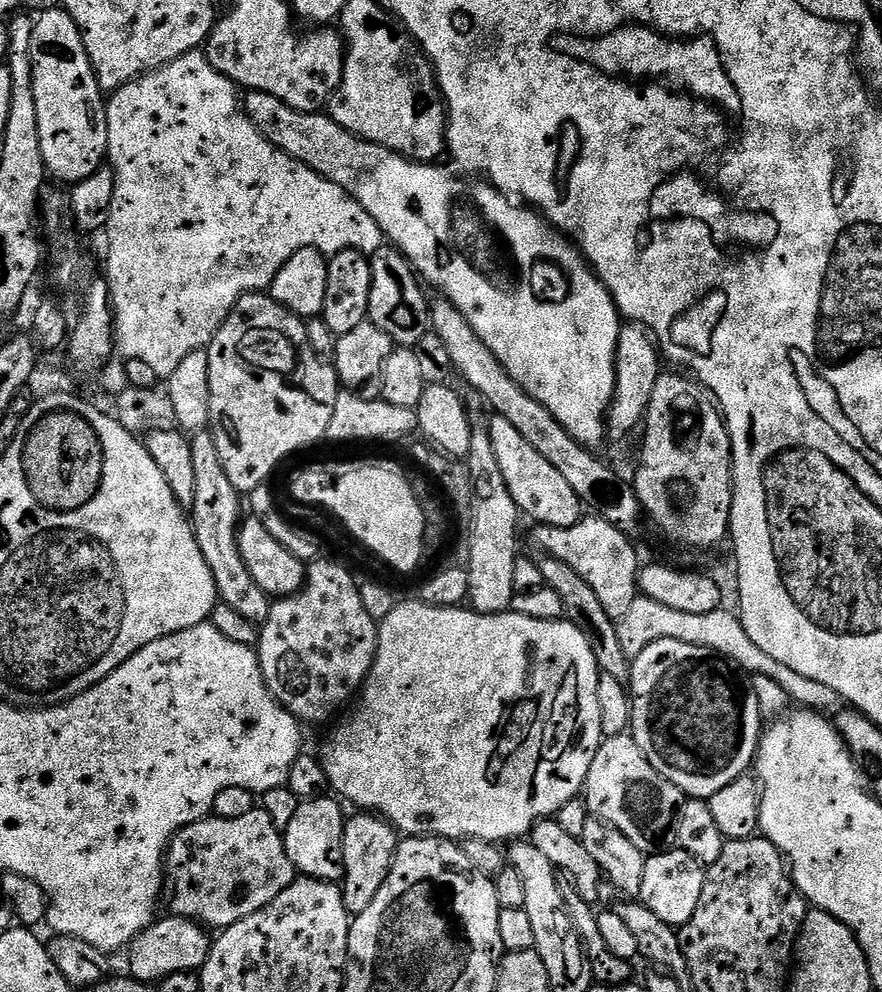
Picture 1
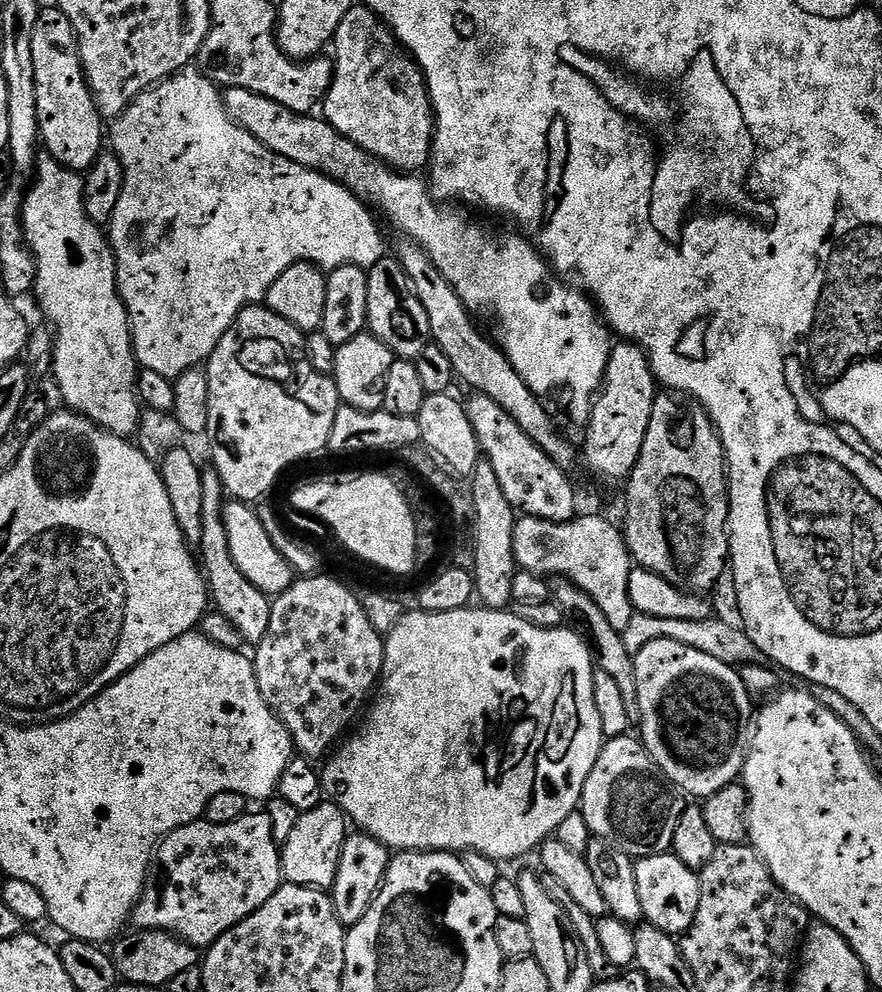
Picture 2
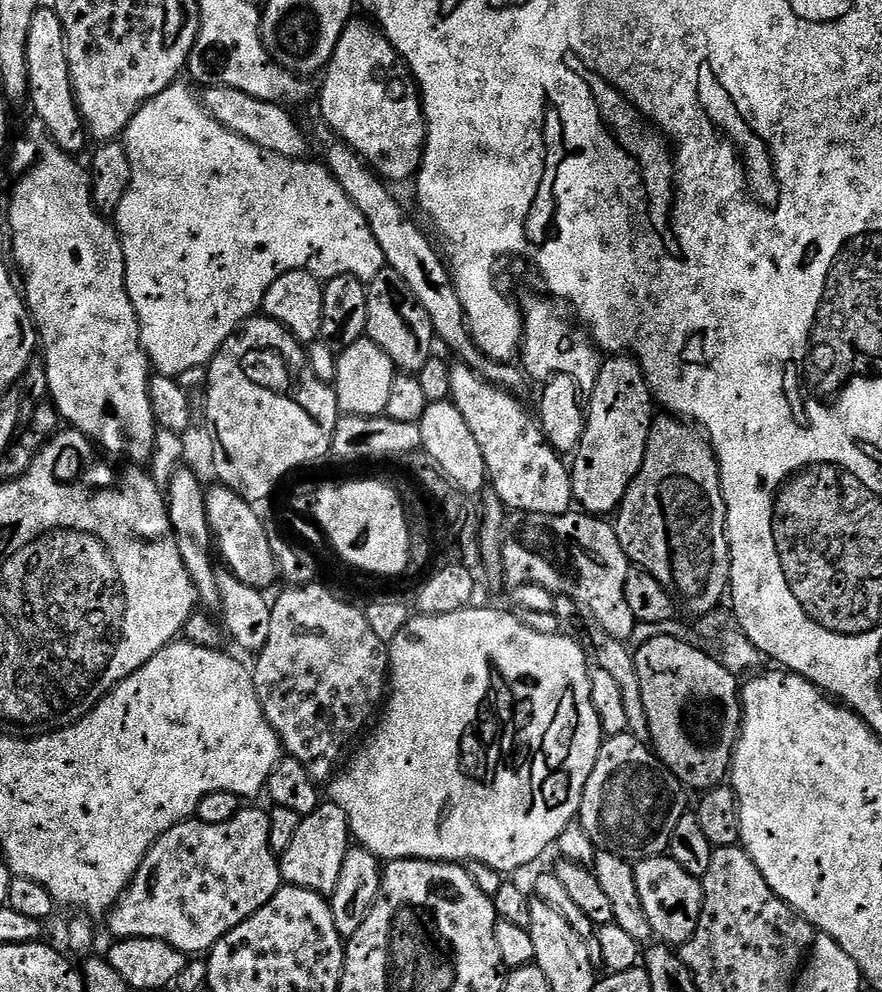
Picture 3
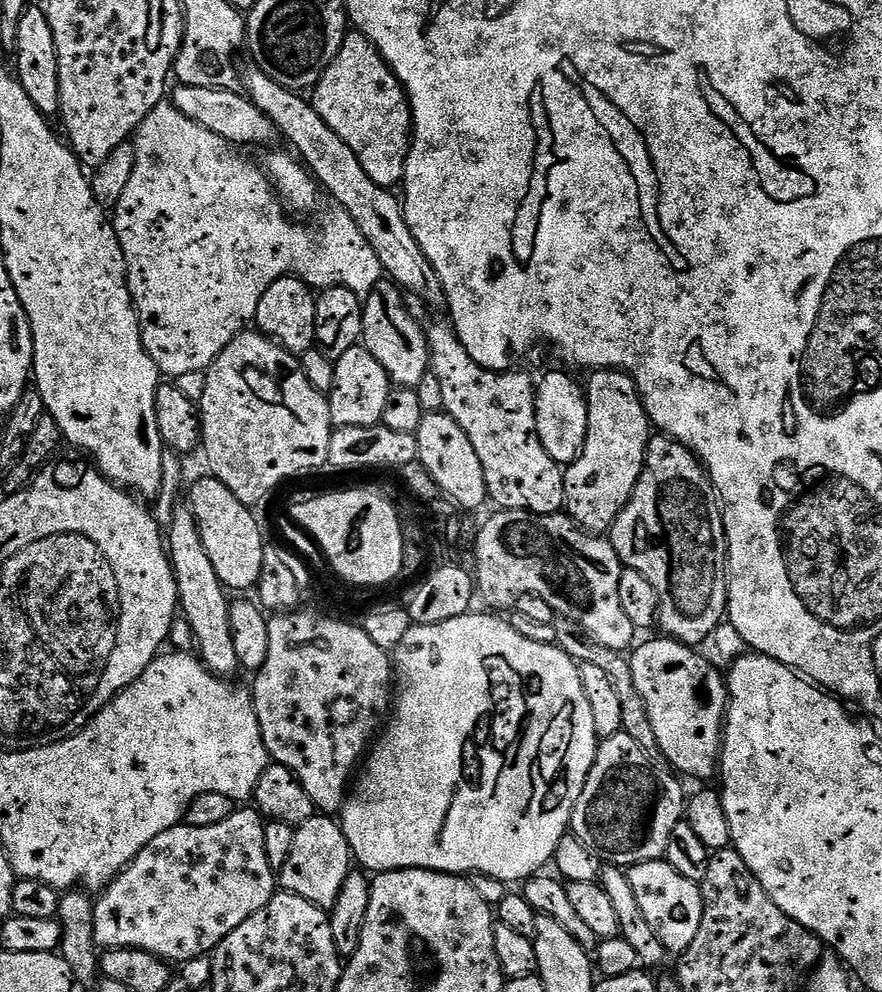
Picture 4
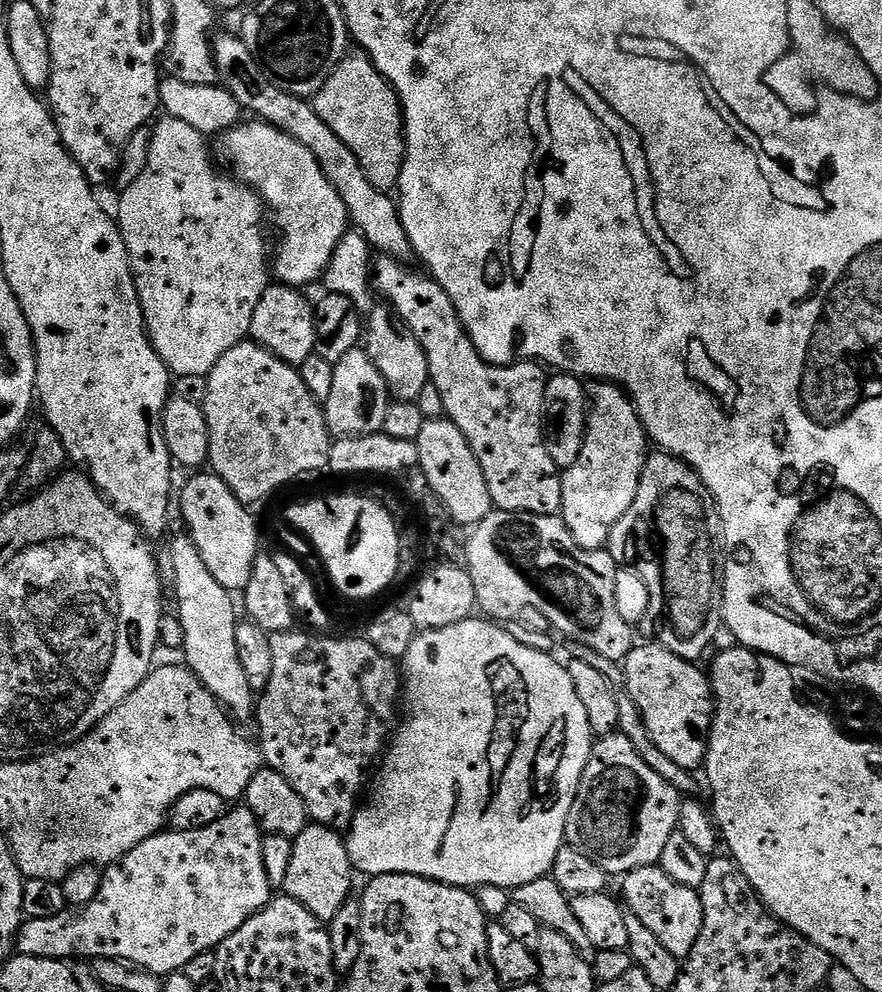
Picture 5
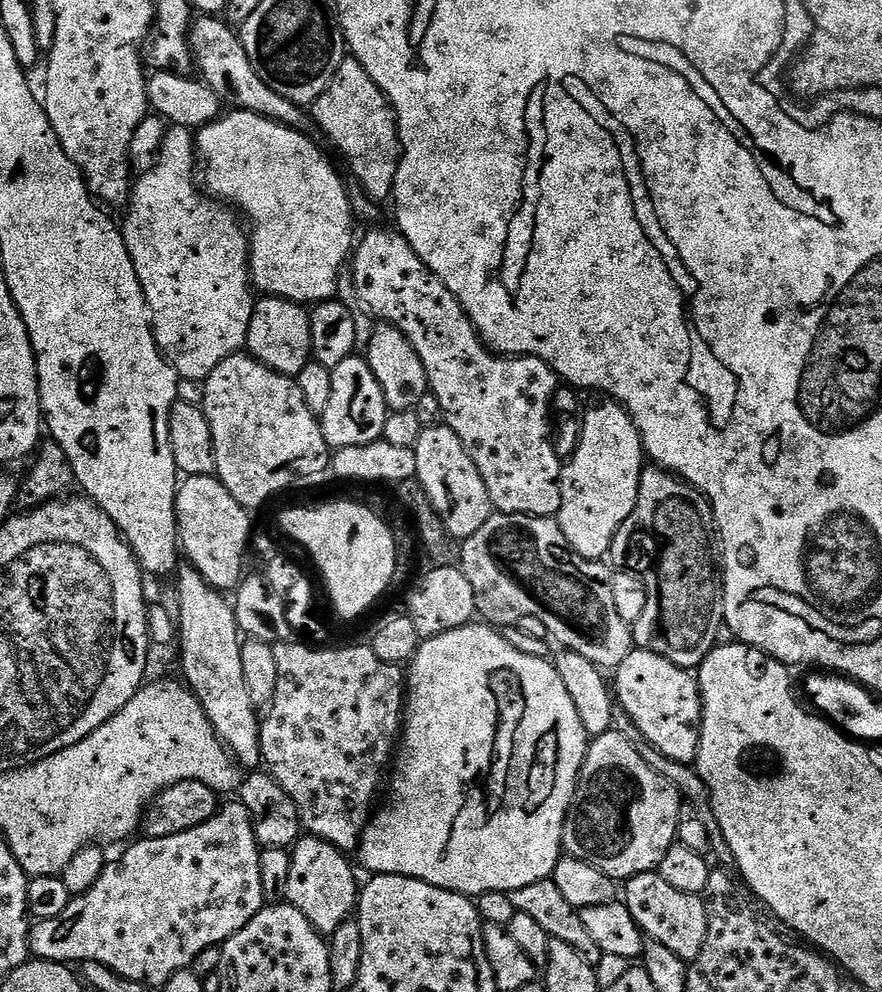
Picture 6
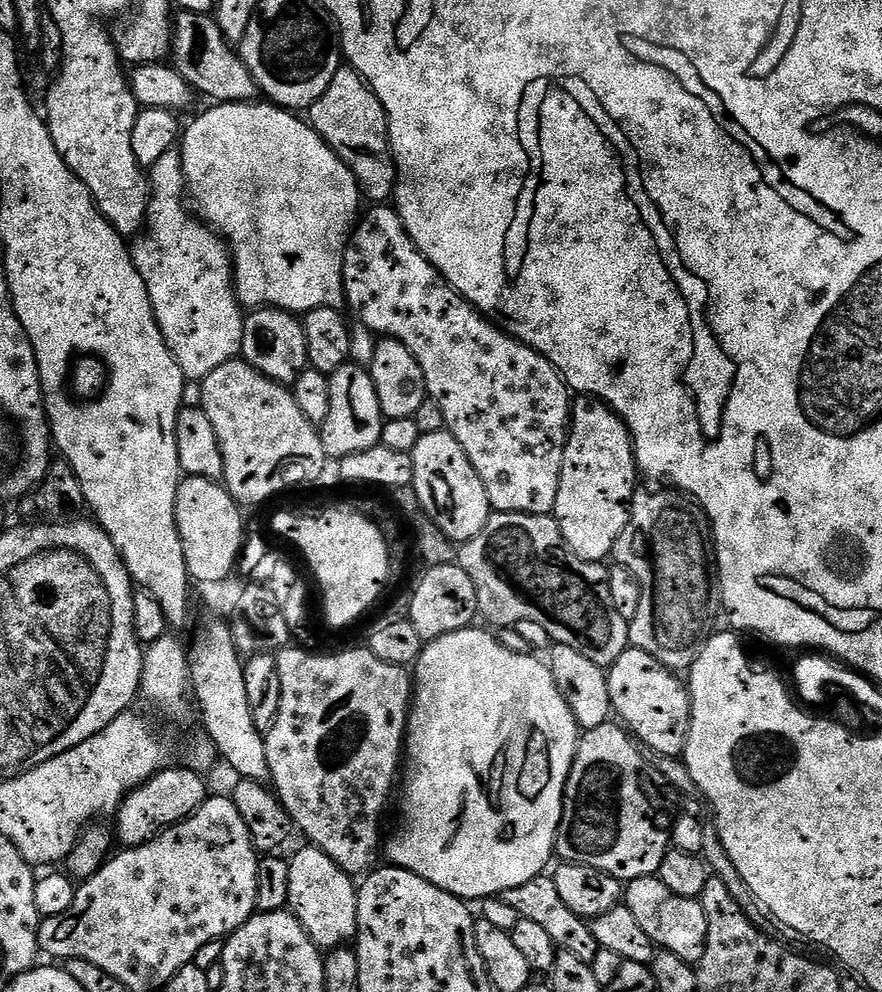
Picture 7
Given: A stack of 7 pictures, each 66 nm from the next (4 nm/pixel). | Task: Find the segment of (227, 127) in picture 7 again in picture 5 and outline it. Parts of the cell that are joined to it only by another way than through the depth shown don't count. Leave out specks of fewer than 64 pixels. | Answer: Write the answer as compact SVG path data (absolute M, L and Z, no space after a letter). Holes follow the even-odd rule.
M241 122L235 128L223 133L219 137L220 156L233 168L235 179L241 184L254 188L264 201L264 207L276 219L276 228L284 237L280 245L274 248L274 276L279 283L288 284L292 288L307 289L307 284L312 284L323 277L332 261L334 250L343 236L350 231L350 221L346 206L338 194L338 190L326 178L318 159L304 145L300 145L289 134L276 129L263 122Z

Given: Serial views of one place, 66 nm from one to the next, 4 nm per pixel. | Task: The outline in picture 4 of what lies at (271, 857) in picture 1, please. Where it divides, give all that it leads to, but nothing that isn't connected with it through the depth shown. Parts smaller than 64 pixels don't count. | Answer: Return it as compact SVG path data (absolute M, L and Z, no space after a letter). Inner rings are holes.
M244 806L241 808L244 808L241 812L240 809L232 811L230 818L226 818L226 822L218 822L218 826L194 826L187 822L175 824L170 830L158 834L158 838L154 838L154 842L150 842L150 846L143 848L142 851L116 875L112 883L103 889L101 896L104 897L99 897L99 899L96 900L96 909L94 910L94 934L96 935L97 945L104 950L109 948L137 948L143 952L149 952L150 954L159 956L161 960L183 962L190 958L207 956L215 952L218 945L220 945L231 932L238 930L238 926L242 926L242 922L246 922L246 918L258 914L258 910L262 910L262 906L269 904L269 902L272 901L272 897L275 896L278 891L278 876L266 858L266 838L264 837L266 820L255 807Z

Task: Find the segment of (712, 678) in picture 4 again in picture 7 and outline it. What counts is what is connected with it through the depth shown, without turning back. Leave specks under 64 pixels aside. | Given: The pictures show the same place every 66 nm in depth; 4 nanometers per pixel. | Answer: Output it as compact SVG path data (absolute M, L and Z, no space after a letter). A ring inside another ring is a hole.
M631 646L610 665L607 674L612 710L617 717L621 716L623 727L645 749L663 756L679 757L688 739L692 713L685 681L681 677L679 680L673 669L663 668L650 654Z

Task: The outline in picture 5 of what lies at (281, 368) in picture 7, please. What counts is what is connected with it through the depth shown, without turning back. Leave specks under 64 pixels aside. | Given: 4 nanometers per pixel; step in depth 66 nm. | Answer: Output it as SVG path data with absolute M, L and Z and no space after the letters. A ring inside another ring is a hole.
M279 282L269 283L258 302L258 310L254 310L251 339L261 344L270 354L282 358L282 362L299 365L306 362L316 351L316 331L314 330L313 301L304 297L305 293L298 288Z

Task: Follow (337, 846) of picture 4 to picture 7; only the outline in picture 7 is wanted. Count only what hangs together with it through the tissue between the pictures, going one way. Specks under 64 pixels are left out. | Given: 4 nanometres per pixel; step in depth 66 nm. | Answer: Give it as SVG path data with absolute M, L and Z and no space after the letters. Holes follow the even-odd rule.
M303 846L288 860L290 870L290 894L287 911L310 934L321 950L343 948L356 939L358 922L358 884L349 873L341 870L332 858L322 850Z

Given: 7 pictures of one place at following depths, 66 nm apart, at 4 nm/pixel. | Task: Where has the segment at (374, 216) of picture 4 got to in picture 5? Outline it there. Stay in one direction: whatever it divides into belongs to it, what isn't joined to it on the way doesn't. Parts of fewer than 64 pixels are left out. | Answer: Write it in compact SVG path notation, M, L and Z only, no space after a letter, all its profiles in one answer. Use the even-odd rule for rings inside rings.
M219 34L213 39L213 56L216 62L217 75L221 78L223 87L239 102L243 111L252 112L259 121L270 124L283 133L289 134L300 145L306 146L319 165L322 166L326 178L338 190L339 196L346 206L348 219L361 235L367 238L369 245L383 255L394 257L396 260L407 261L413 257L412 243L402 226L399 207L395 199L373 186L366 178L350 148L336 134L326 122L319 118L311 103L296 95L274 86L267 75L261 71L254 56L250 54L243 37L232 34Z

